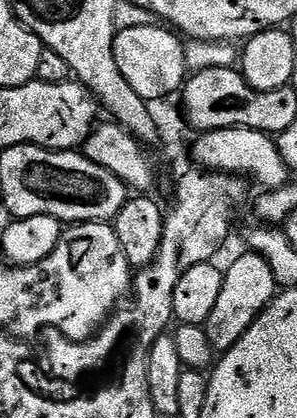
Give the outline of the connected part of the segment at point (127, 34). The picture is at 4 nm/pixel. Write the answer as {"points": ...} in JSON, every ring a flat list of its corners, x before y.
{"points":[[160,24,117,30,112,40,118,72,126,76,126,84,130,84,130,88,134,88,134,92,149,104,156,104,159,98,170,97,183,87,189,73,184,48,185,43,171,29]]}

